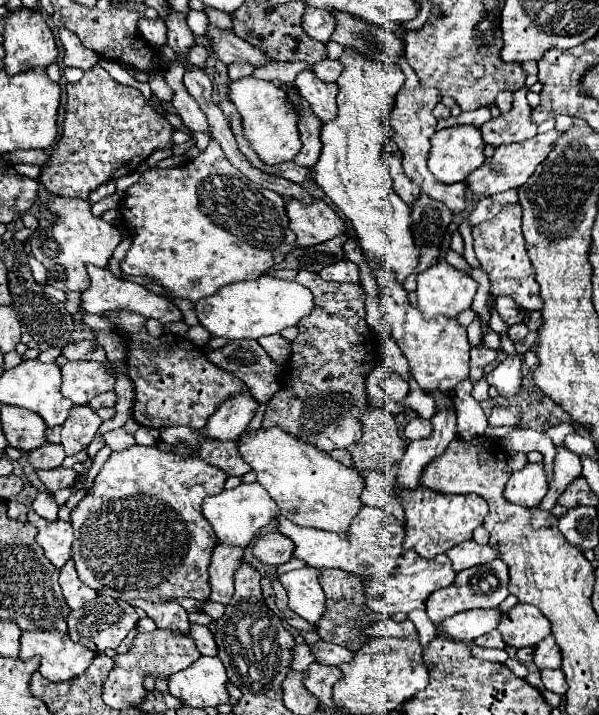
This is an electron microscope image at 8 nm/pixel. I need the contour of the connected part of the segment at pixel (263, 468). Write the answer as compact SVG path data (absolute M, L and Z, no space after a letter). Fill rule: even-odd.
M281 428L247 430L239 436L239 454L257 472L257 482L271 494L281 514L299 526L341 534L363 506L359 496L365 484L353 468L339 464Z

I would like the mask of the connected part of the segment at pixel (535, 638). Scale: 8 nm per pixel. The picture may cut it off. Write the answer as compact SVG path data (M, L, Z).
M517 604L501 618L497 630L501 632L507 646L519 650L525 646L535 646L549 636L551 622L539 608L531 604Z

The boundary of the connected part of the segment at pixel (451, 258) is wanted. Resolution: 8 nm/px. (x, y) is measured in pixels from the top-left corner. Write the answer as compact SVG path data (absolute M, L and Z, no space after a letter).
M447 250L447 254L445 254L445 260L447 260L451 266L455 266L455 268L461 268L461 270L469 272L469 264L467 264L467 262L465 262L465 258L463 258L461 254L457 254L457 252L453 252L453 250Z

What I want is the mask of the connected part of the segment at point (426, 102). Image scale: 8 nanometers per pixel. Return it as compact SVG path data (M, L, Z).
M417 86L413 90L399 90L393 102L393 110L389 112L389 118L385 118L385 126L389 126L393 140L397 142L399 150L403 152L403 170L409 178L413 178L415 184L421 186L421 190L425 194L429 194L431 198L443 202L449 206L451 212L461 212L465 208L465 184L441 184L433 178L433 174L427 168L427 154L429 154L429 138L435 134L435 126L437 120L433 118L431 110L433 106L441 100L441 96L437 94L437 90L433 88L425 88L425 86Z

